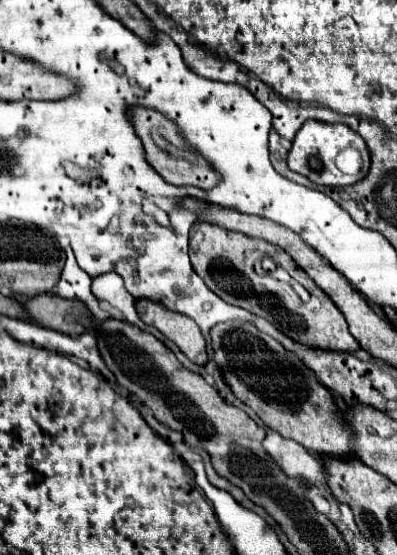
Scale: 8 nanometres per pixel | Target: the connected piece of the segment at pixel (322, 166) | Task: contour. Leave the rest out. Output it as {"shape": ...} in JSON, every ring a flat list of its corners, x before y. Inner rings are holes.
{"shape":[[309,119,303,123,303,127,297,131,295,139,293,139,293,147,289,151,289,167,301,175,305,175,307,179,311,179,317,185,331,185,331,187,343,187,343,185,351,185,359,179,363,179,367,175,369,169,369,151,365,141,347,125,343,123,323,123,317,119],[347,147,355,147,365,163,365,173,357,173,357,175,343,175,337,167,335,167,335,157,339,151,347,149]]}

